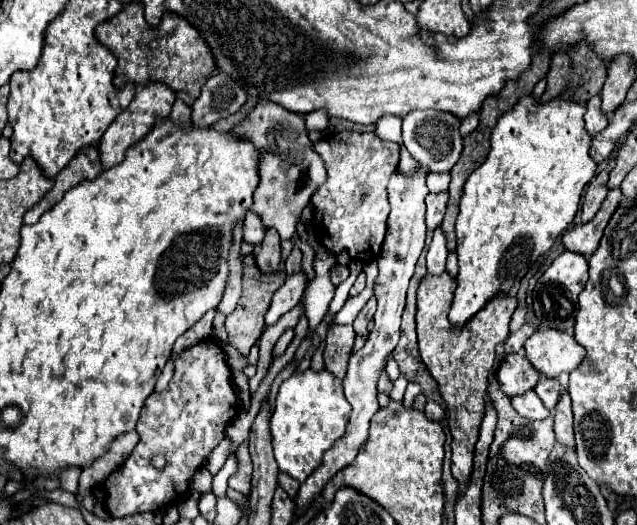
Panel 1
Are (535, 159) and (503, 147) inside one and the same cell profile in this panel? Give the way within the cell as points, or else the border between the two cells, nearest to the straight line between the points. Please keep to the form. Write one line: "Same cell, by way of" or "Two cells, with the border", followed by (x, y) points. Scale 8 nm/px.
Same cell, by way of (519, 149)

